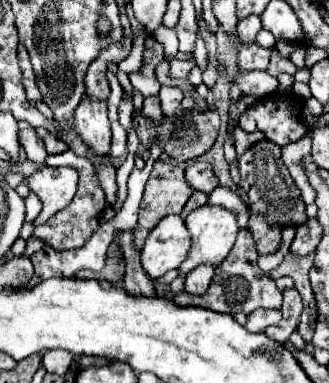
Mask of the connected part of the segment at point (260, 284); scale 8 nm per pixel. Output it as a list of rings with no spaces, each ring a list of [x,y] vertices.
[[[240,230],[228,258],[216,266],[216,274],[212,278],[208,292],[204,296],[192,296],[188,292],[182,292],[174,296],[174,302],[180,306],[200,306],[200,308],[208,308],[208,310],[224,312],[224,314],[236,314],[236,312],[250,314],[256,308],[280,308],[282,292],[276,288],[274,280],[270,280],[258,268],[256,260],[258,260],[258,252],[256,252],[252,234],[248,230]]]

